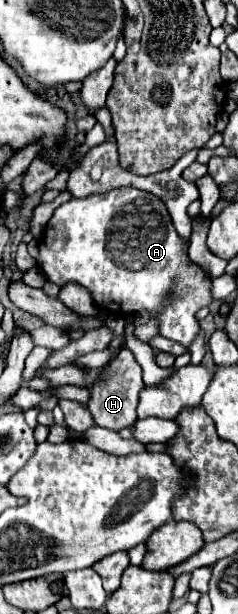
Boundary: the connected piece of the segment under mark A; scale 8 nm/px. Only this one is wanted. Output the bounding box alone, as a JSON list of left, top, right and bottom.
[38,187,214,349]

